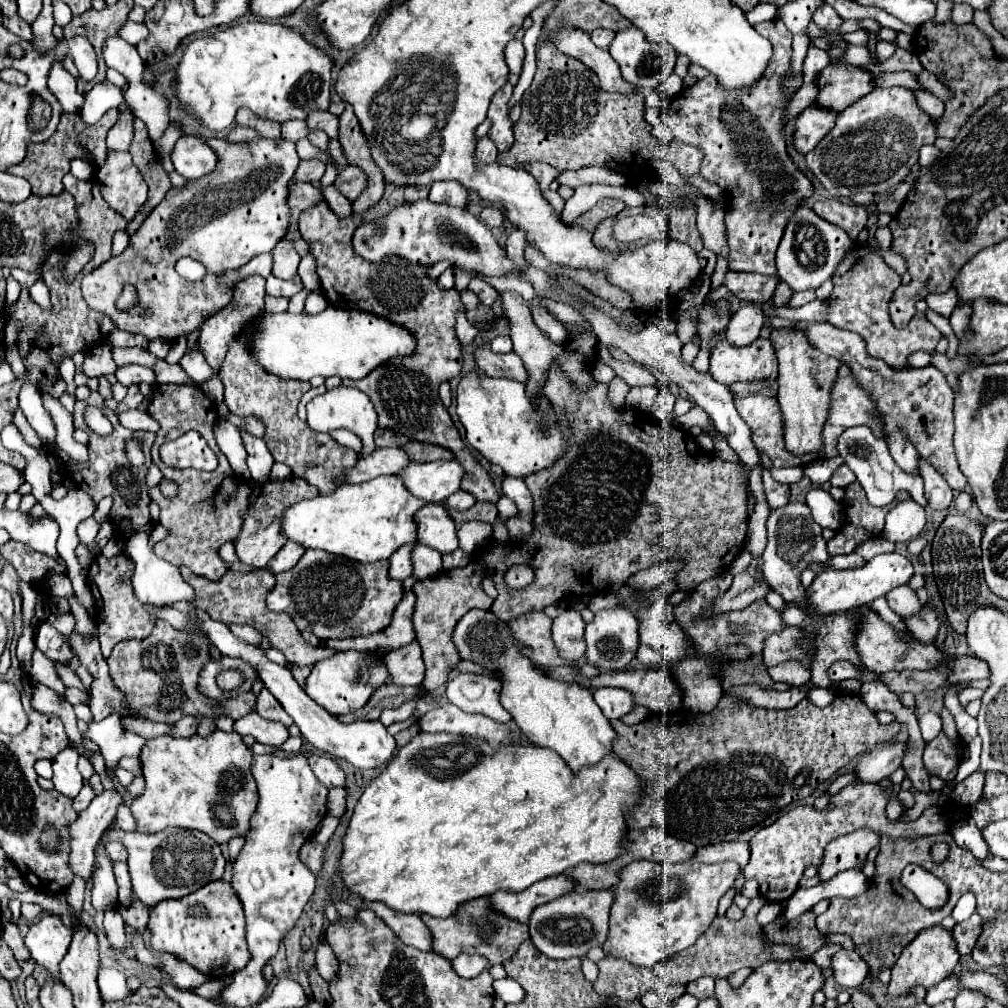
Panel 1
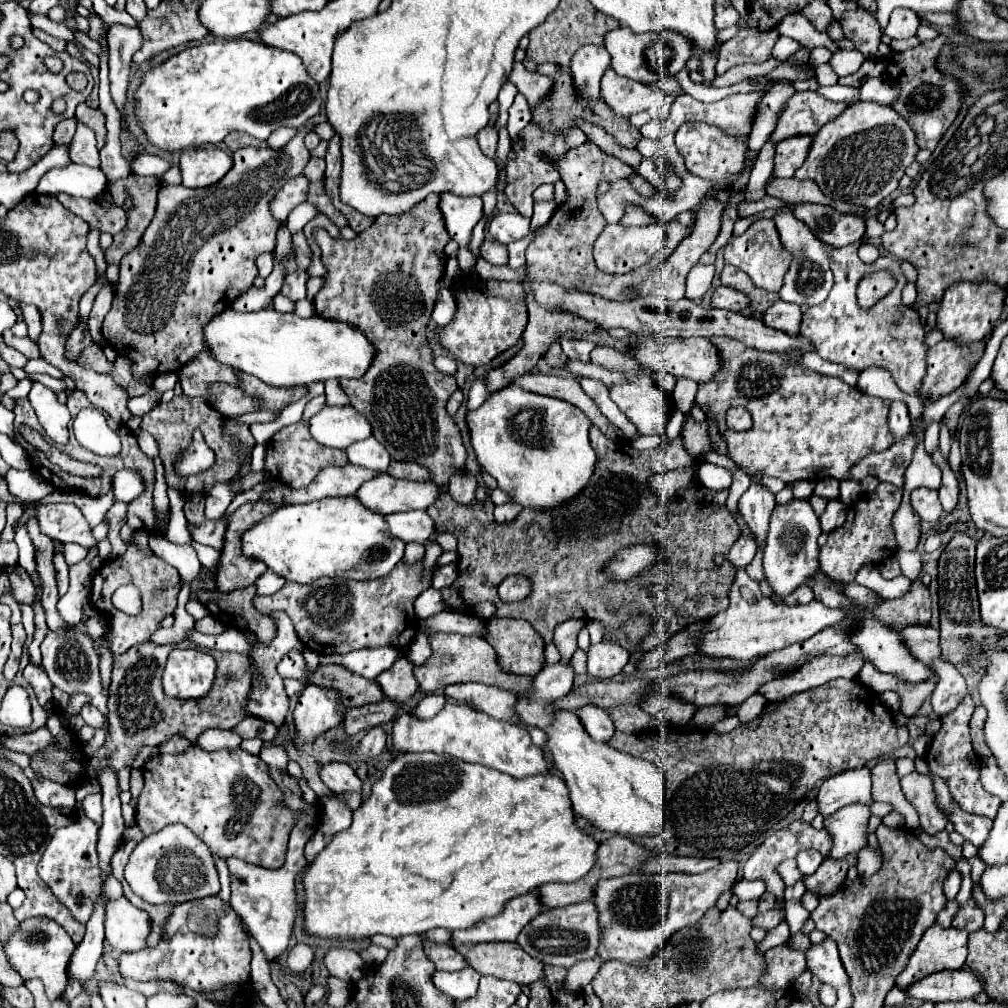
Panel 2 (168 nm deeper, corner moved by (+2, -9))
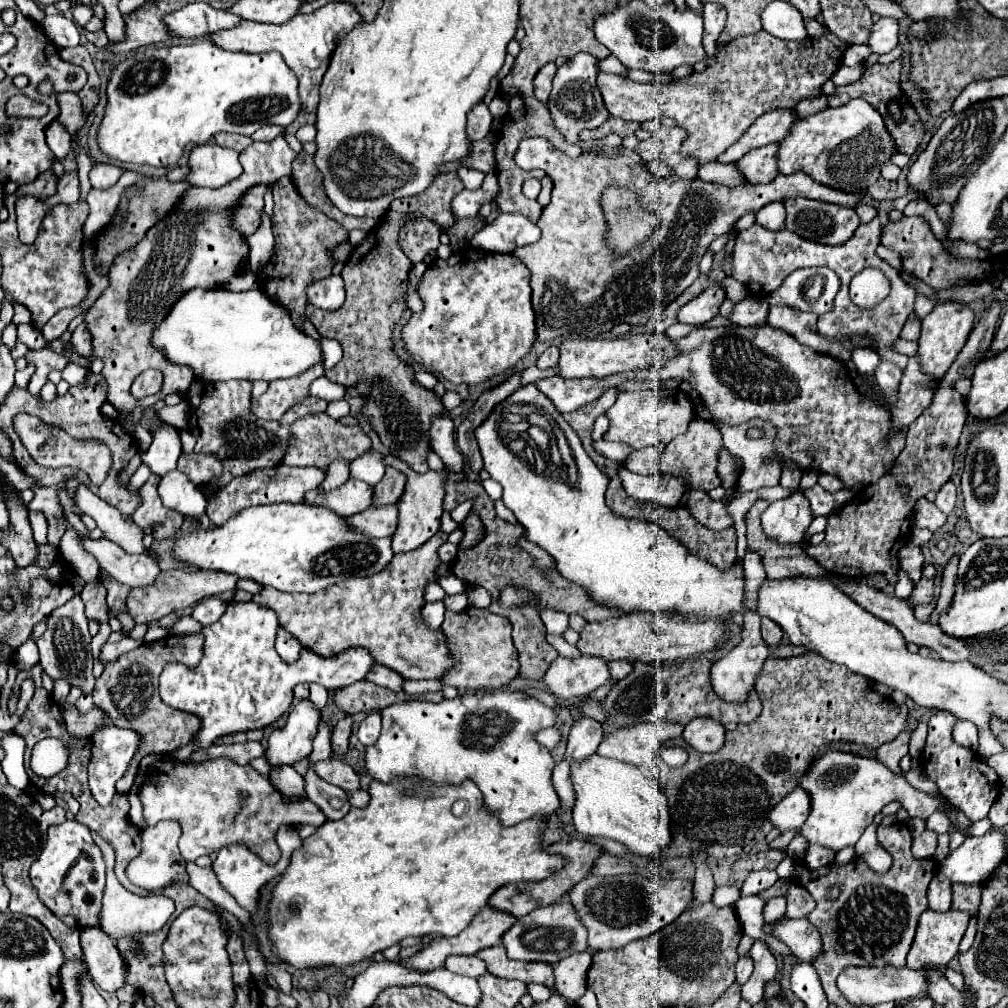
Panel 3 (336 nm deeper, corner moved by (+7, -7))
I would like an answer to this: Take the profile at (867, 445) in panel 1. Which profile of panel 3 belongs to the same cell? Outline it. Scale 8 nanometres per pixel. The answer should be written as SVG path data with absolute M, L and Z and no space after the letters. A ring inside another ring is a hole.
M921 498L915 504L913 524L917 528L927 528L931 532L937 532L945 522L947 522L947 516L943 512L939 512L939 508L933 502L929 502L927 498Z

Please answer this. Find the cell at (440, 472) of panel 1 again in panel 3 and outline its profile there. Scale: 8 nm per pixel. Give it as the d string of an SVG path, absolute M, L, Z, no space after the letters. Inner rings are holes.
M349 478L343 486L331 492L321 492L319 488L313 488L311 492L307 492L303 502L331 508L331 512L335 512L337 516L351 516L371 508L371 486L361 480Z

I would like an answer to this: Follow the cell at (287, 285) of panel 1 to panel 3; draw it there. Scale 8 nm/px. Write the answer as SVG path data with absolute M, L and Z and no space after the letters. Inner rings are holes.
M337 274L337 276L329 276L325 280L319 280L309 286L307 296L309 296L309 304L313 304L315 308L329 310L329 312L339 310L345 300L343 278Z

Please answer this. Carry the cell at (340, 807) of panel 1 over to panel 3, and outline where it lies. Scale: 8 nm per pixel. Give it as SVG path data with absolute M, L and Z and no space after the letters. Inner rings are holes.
M365 790L349 792L347 796L349 796L349 802L351 802L351 806L355 806L355 808L365 808L365 806L369 804L369 792L365 792Z

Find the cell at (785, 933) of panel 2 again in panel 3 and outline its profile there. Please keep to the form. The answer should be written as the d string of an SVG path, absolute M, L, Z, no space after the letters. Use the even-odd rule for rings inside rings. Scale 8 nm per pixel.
M739 958L739 960L737 960L737 978L735 978L735 982L737 982L737 984L745 984L745 982L749 980L751 972L753 972L753 962L751 962L751 958Z

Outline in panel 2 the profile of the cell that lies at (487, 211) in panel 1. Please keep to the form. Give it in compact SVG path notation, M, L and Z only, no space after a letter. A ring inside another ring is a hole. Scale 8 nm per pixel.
M500 212L488 220L486 234L500 244L508 244L508 242L524 238L528 234L528 226L530 226L530 220L524 218L522 214Z

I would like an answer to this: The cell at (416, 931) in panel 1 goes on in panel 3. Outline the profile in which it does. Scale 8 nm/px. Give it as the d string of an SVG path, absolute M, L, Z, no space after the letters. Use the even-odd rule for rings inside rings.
M449 956L445 962L445 968L455 974L469 976L469 978L479 978L487 974L487 966L477 956Z

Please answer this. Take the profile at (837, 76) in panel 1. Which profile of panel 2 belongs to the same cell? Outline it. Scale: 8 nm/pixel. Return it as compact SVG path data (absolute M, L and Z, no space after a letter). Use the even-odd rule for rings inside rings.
M816 90L796 92L784 106L776 130L770 140L780 142L796 134L816 134L820 126L828 124L832 118L840 116L848 104L826 100Z

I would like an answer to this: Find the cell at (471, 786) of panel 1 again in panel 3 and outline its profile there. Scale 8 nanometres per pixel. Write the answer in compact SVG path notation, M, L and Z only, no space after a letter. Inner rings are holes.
M395 778L389 784L381 784L377 780L371 782L369 788L371 794L371 802L367 808L351 808L347 816L343 816L341 820L331 820L325 822L323 826L317 828L315 834L311 834L309 838L303 840L303 846L299 850L293 852L291 856L291 864L287 866L287 870L283 872L281 880L275 884L273 888L273 898L269 900L267 906L267 934L269 934L269 942L271 942L271 952L277 956L279 962L291 964L299 970L303 968L325 968L325 966L353 966L365 958L371 958L377 952L383 952L385 948L399 944L403 938L407 936L457 936L469 922L471 918L487 906L489 896L495 892L495 888L501 888L503 884L509 882L521 882L521 880L545 880L549 878L555 870L559 870L563 866L563 856L553 856L543 852L541 846L541 834L545 828L545 822L541 818L531 818L525 822L519 822L515 826L501 826L499 820L491 814L485 812L483 806L483 796L479 792L479 788L467 780L461 786L443 786L443 788L431 788L425 790L421 786L421 782L415 778Z

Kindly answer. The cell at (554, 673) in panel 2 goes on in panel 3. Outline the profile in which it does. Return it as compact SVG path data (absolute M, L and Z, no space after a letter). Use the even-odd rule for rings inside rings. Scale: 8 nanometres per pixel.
M477 690L457 696L455 700L441 702L403 702L387 706L381 710L383 730L373 746L365 748L365 768L373 780L391 782L399 776L417 776L425 788L453 784L459 786L471 780L481 788L483 802L491 814L499 818L503 826L515 826L529 818L549 816L559 808L559 798L555 796L551 784L553 758L545 746L535 740L535 734L543 728L555 724L553 708L541 704L539 700L523 692L507 690Z

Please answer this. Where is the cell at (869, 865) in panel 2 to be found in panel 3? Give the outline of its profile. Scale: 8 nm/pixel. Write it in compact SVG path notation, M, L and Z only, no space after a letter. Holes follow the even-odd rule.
M869 824L869 828L855 844L855 850L857 850L857 856L863 858L875 872L885 872L891 866L891 856L883 852L883 848L879 846L875 830L877 830L877 824Z

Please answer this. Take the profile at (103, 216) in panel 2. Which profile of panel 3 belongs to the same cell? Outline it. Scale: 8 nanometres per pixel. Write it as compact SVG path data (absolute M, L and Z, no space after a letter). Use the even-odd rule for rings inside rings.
M77 170L73 172L65 172L59 180L57 186L57 194L51 196L55 200L55 204L73 204L79 200L79 178L77 178Z

